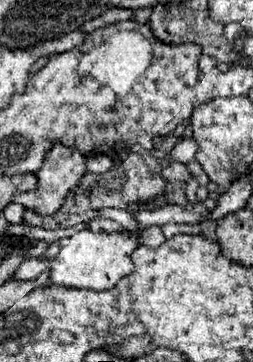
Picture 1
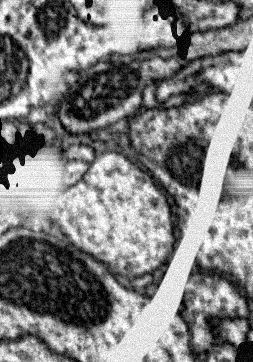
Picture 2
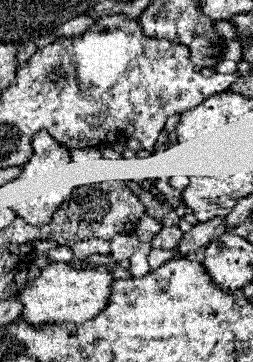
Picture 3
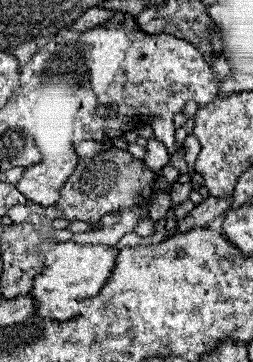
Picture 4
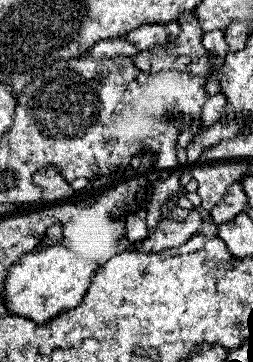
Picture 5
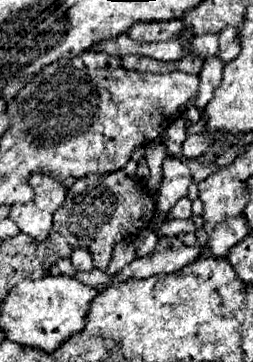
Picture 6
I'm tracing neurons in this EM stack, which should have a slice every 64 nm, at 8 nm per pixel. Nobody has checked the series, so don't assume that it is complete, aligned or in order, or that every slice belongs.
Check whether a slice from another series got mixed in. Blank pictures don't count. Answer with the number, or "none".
2

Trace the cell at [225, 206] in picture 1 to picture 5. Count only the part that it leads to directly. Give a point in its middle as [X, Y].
[169, 233]

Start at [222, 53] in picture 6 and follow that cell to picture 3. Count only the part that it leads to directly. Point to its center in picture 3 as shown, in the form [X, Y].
[250, 25]

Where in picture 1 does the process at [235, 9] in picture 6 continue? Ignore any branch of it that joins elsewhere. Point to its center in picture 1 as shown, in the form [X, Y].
[236, 0]

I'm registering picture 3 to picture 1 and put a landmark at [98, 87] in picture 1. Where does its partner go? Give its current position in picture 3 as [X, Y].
[92, 76]

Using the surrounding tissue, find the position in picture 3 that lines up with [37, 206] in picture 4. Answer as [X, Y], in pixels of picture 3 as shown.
[25, 227]

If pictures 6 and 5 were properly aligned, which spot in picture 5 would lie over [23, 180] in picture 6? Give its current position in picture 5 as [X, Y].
[24, 185]

